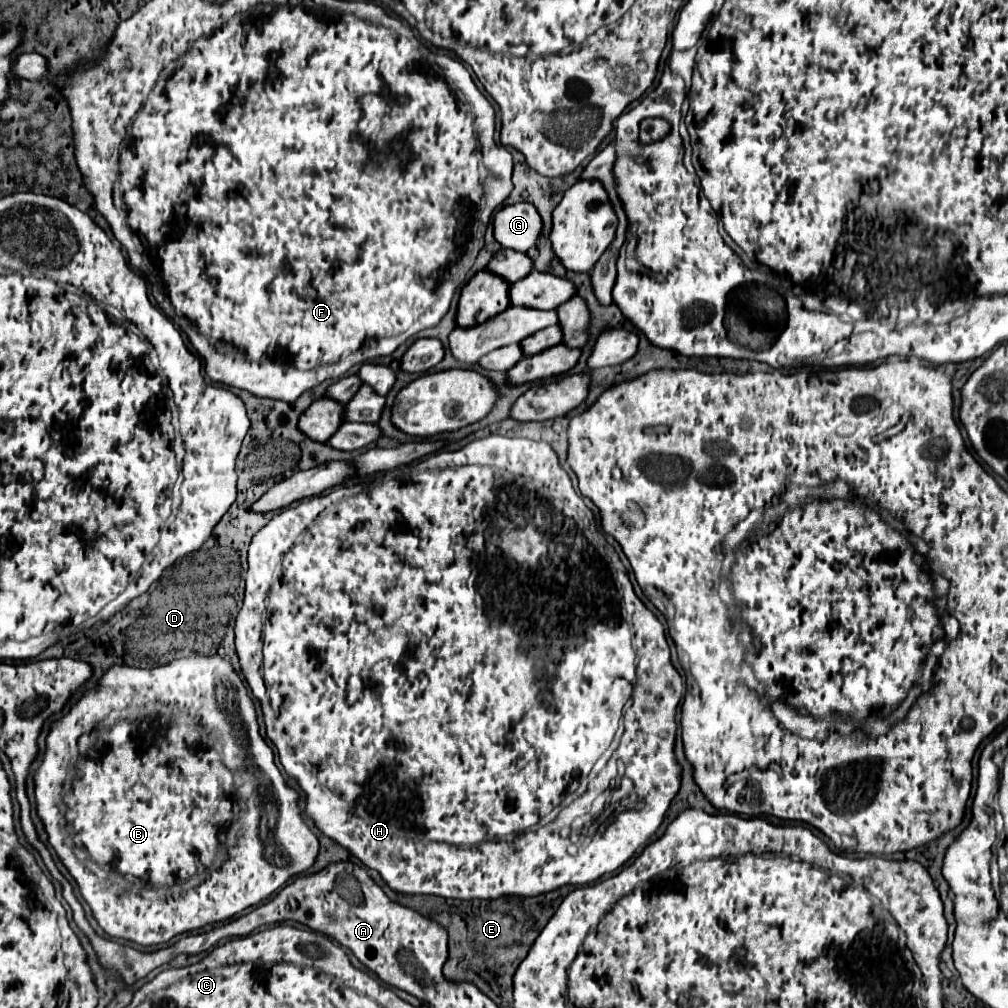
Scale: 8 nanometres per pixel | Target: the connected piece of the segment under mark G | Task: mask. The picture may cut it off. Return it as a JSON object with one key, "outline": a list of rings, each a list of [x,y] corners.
{"outline":[[[523,201],[499,209],[493,227],[495,227],[495,239],[503,247],[525,253],[537,241],[543,229],[543,221],[537,209],[531,203]]]}

